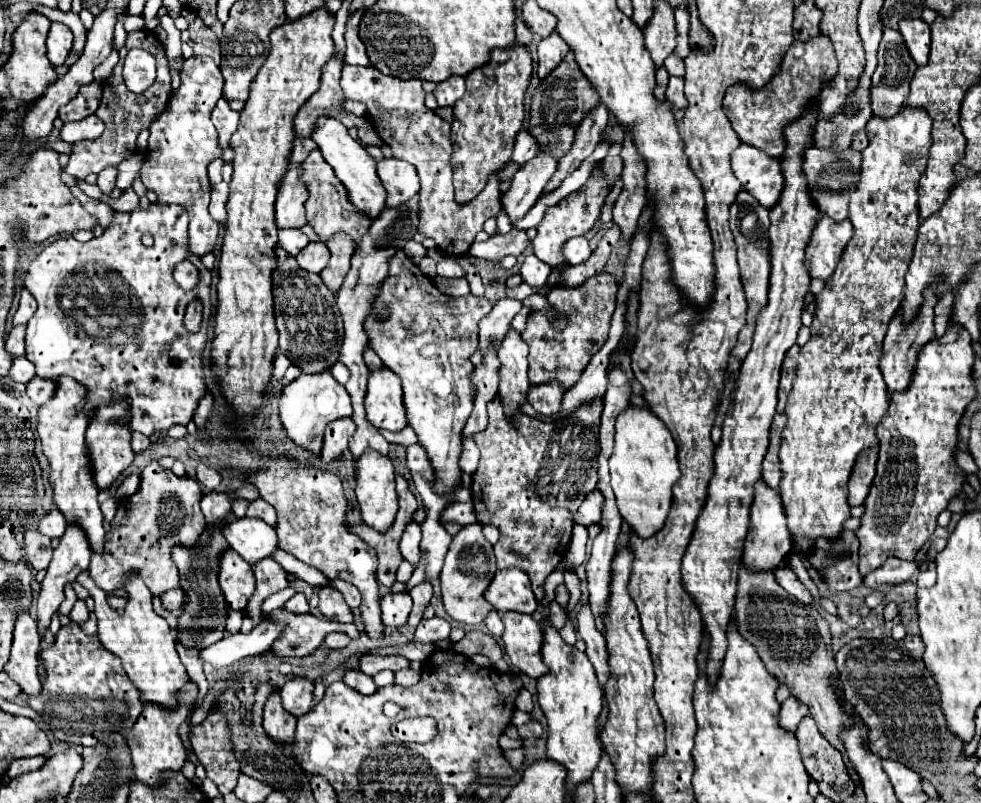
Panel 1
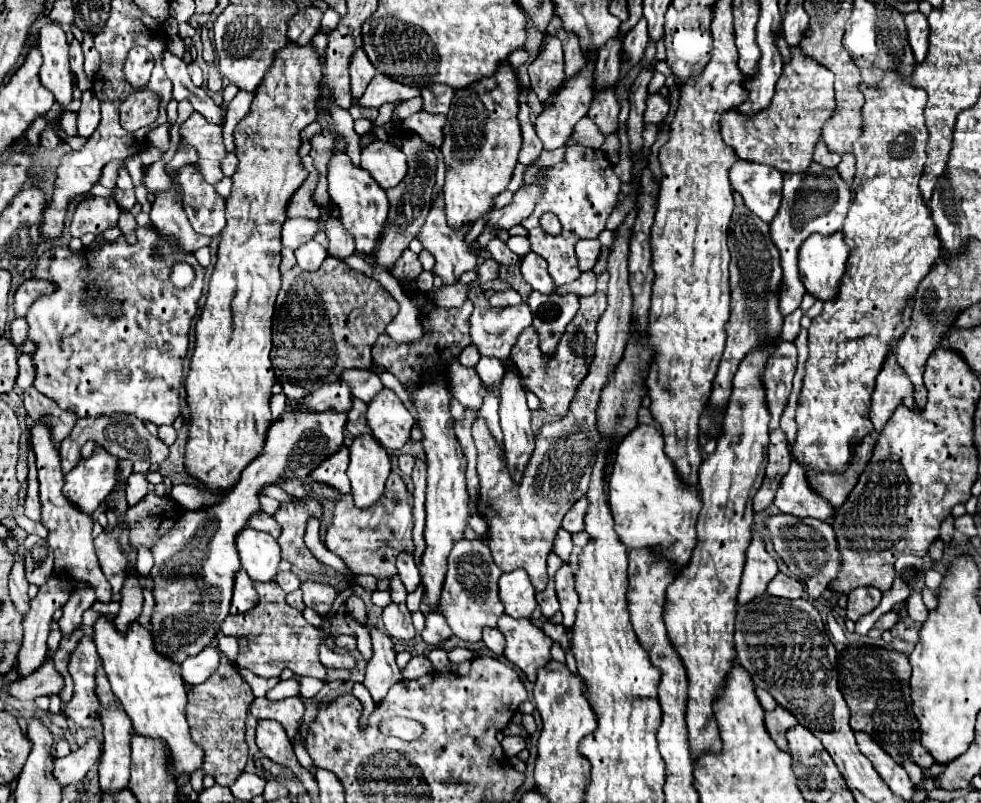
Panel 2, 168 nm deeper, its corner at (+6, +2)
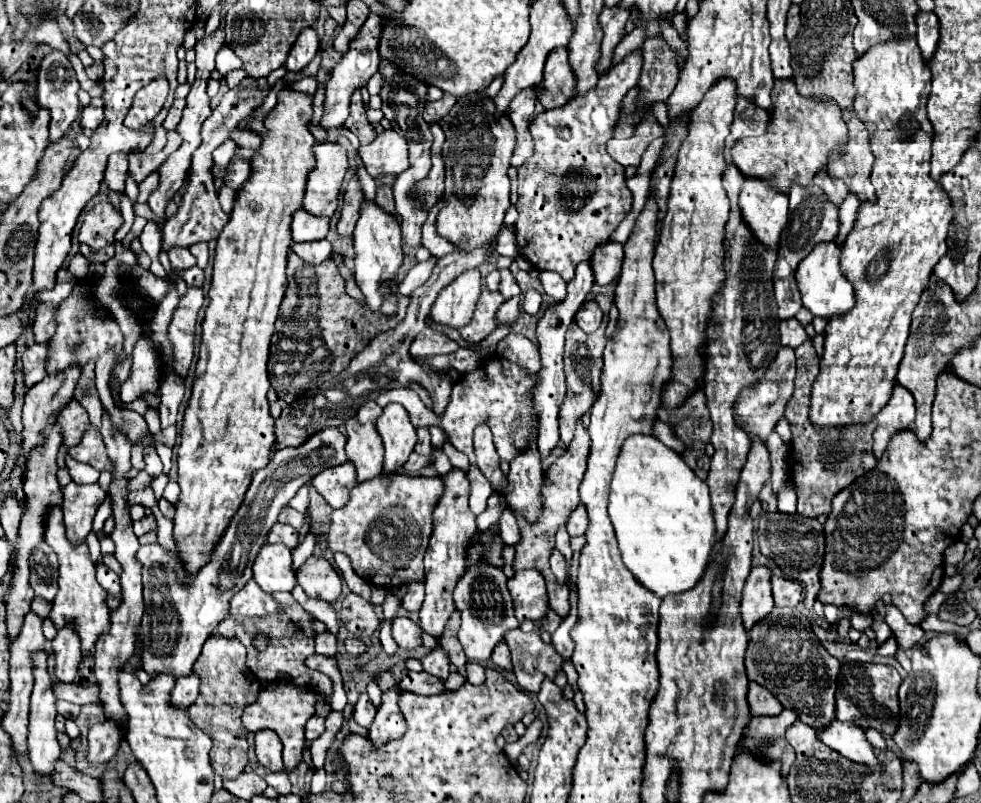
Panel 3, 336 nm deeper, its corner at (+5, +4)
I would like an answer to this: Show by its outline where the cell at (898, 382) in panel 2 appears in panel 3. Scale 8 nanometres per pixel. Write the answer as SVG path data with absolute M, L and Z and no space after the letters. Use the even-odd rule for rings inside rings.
M900 385L894 387L890 401L880 409L876 415L878 427L874 431L874 455L876 459L882 457L888 441L894 437L894 433L906 431L914 423L914 397Z

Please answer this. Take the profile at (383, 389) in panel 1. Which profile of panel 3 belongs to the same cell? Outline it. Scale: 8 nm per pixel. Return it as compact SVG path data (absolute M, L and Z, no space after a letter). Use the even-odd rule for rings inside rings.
M398 403L384 407L376 427L384 441L384 473L396 473L414 451L416 429L408 419L406 409Z

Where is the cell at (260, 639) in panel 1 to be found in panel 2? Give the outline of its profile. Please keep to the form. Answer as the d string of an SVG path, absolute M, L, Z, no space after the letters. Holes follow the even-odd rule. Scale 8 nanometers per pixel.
M209 645L205 647L205 651L201 651L201 655L195 655L193 659L185 659L185 663L181 665L181 677L187 685L199 685L207 681L213 671L217 671L219 663L221 663L221 655L217 645Z

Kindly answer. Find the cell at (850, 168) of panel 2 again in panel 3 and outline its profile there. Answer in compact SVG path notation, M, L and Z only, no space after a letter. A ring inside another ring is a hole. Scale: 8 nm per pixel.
M848 195L846 197L846 201L842 203L842 207L840 207L840 235L834 239L834 243L838 245L838 247L842 247L844 245L844 239L850 235L850 231L852 231L852 227L854 227L854 221L856 221L856 213L858 213L858 207L860 207L860 201L856 201L858 197L856 195Z

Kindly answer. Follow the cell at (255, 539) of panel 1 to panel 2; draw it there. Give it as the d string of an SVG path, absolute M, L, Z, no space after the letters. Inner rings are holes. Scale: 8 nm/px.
M245 527L235 539L241 567L253 581L273 581L277 575L277 565L281 561L281 551L273 535Z

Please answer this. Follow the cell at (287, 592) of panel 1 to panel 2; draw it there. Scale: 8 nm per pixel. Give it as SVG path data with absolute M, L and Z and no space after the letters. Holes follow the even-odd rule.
M291 570L279 571L275 580L281 585L283 590L287 591L287 593L297 590L301 584L297 575Z

